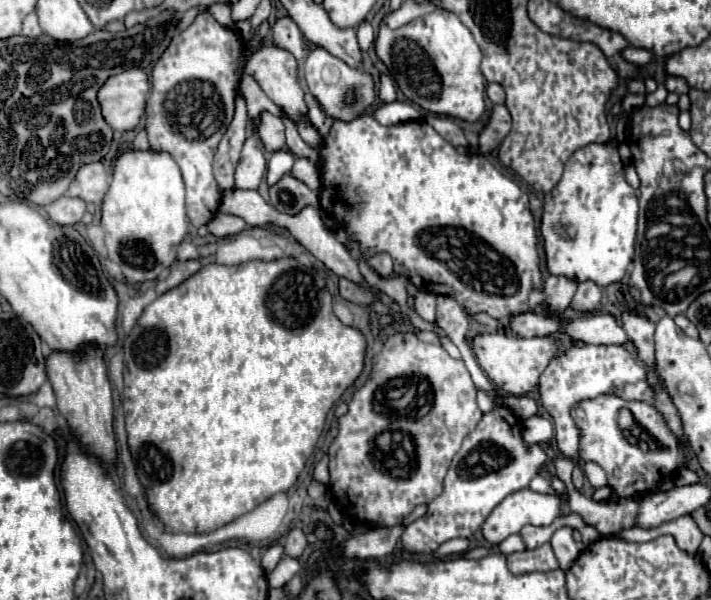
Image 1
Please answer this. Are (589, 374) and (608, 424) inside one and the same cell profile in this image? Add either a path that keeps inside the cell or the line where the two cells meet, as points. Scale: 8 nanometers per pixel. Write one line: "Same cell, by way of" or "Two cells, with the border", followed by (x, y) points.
Two cells, with the border (573, 409), (581, 401), (593, 400), (606, 394), (617, 395), (617, 397), (629, 401)

